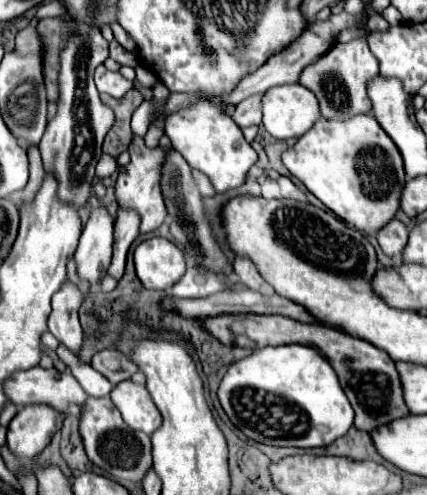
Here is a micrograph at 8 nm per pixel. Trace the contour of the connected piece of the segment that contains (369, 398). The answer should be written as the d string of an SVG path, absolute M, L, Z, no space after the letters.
M241 313L241 315L217 315L205 319L205 327L211 335L215 335L225 345L237 345L247 349L261 349L267 345L287 345L287 343L303 343L307 347L319 349L323 357L335 369L339 383L355 409L355 427L361 431L375 431L383 425L389 425L395 419L403 419L409 413L409 407L403 399L401 377L395 369L395 363L387 353L369 345L363 339L349 337L339 329L325 327L321 323L299 323L295 319L283 315L255 315L255 313Z

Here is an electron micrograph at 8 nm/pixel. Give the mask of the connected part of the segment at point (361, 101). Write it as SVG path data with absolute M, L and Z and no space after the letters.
M359 37L349 43L337 42L315 63L307 65L301 71L299 83L315 93L323 117L351 117L355 113L369 113L371 101L367 97L367 81L379 73L379 61L371 55L365 37Z

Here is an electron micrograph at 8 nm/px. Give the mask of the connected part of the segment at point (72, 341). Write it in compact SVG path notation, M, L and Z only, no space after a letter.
M65 285L53 297L53 311L49 315L49 331L57 337L61 345L65 345L73 355L79 355L83 345L83 329L79 325L79 305L83 295L75 285Z

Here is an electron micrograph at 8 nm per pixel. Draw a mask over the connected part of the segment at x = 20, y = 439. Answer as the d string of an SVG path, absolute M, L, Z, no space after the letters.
M39 405L23 407L9 423L9 451L23 461L37 457L57 431L57 415Z

